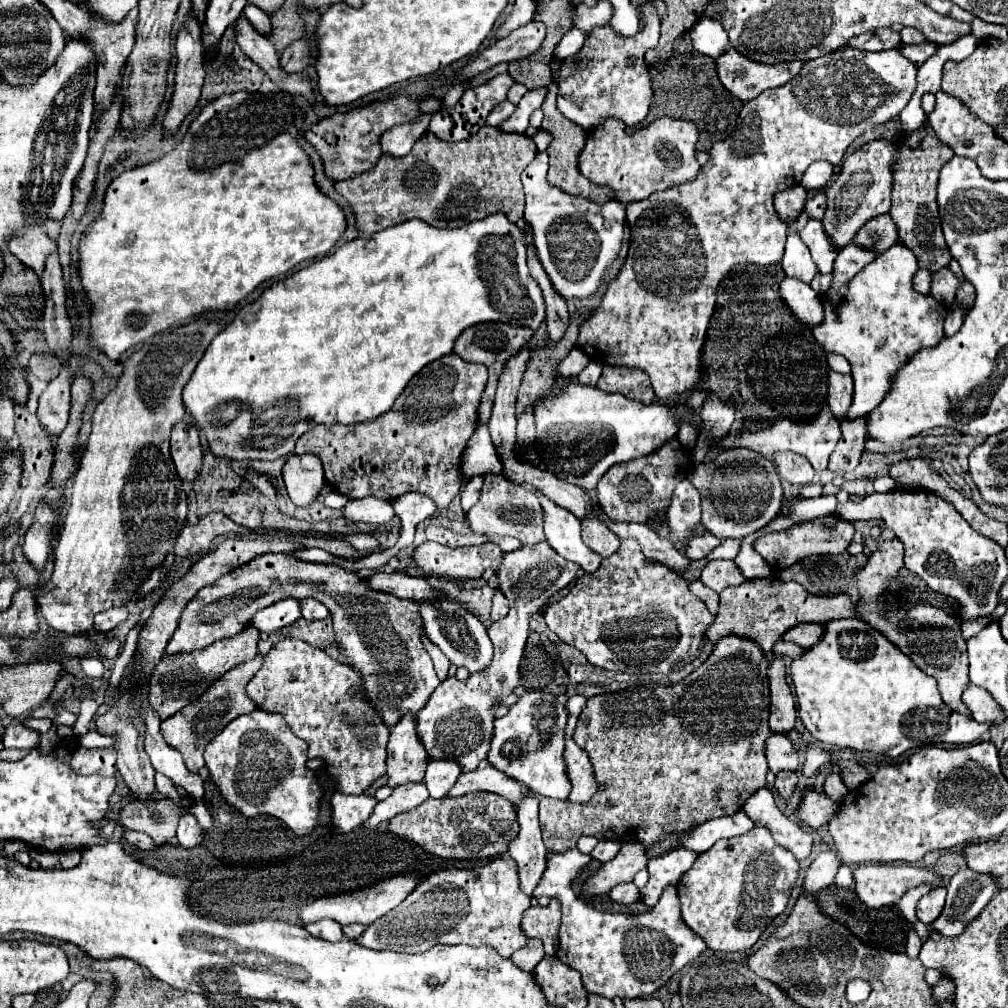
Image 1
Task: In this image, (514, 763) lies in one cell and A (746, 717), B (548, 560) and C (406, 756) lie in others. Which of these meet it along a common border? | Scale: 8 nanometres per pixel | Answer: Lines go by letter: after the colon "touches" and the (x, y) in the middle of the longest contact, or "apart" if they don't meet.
A: touches (553, 798)
B: touches (490, 740)
C: apart

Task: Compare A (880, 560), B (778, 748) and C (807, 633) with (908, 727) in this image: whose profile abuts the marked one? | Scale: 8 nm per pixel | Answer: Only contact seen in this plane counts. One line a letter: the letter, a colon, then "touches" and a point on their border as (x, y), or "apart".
A: touches (913, 663)
B: apart
C: touches (819, 638)

